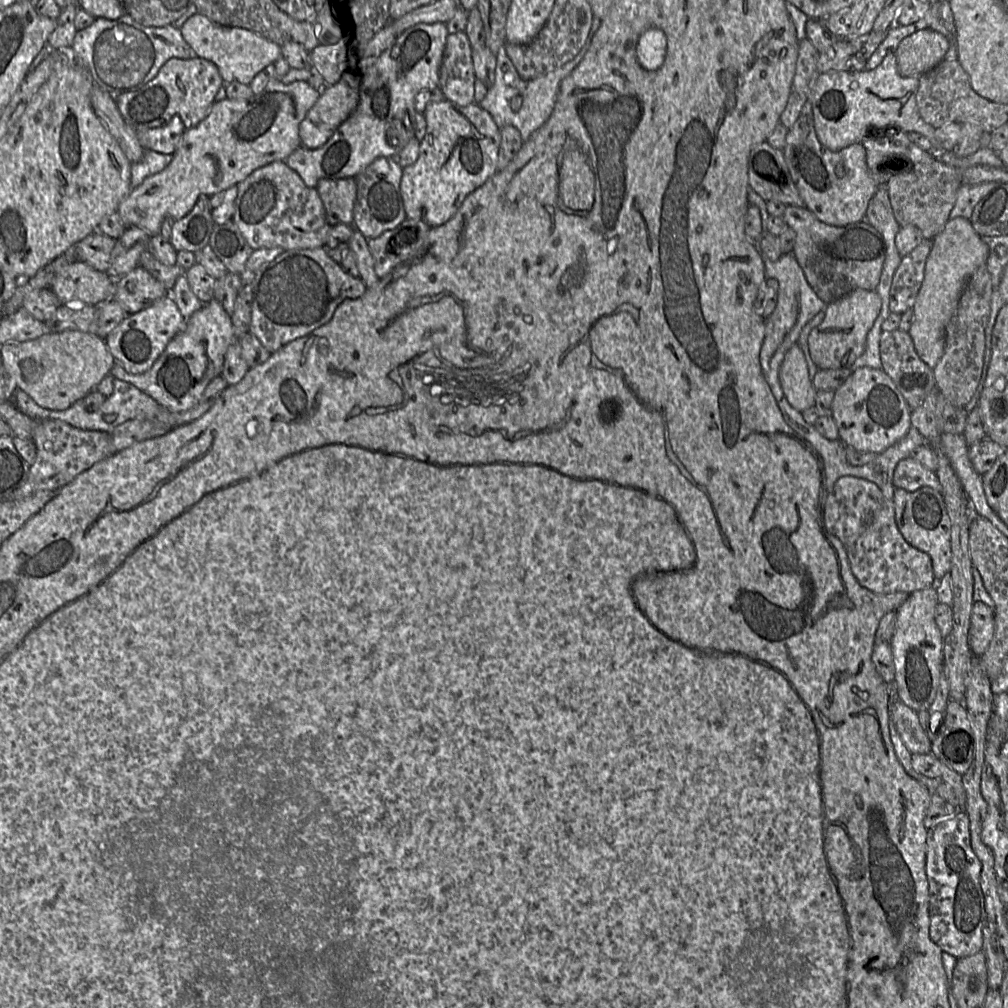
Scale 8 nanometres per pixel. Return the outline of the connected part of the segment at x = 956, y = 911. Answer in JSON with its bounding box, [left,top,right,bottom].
[925,811,986,958]

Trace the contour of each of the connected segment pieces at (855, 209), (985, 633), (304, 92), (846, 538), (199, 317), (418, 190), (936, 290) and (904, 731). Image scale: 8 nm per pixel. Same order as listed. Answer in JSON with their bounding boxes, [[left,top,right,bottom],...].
[[782,100,879,226],[969,602,994,657],[117,78,320,236],[823,476,936,594],[110,298,234,411],[400,100,501,226],[908,217,989,368],[891,698,930,754]]

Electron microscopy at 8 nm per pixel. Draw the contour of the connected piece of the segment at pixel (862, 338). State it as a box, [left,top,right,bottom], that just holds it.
[808,289,882,369]

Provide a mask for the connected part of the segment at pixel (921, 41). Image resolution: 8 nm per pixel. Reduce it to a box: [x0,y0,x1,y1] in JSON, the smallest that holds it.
[895,29,950,77]

